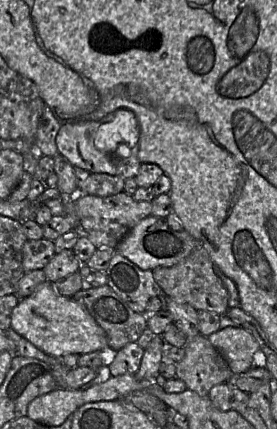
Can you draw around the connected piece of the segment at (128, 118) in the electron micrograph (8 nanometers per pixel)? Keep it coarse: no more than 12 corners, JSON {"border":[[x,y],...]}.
{"border":[[119,109],[62,124],[58,152],[91,174],[140,169],[138,120]]}

